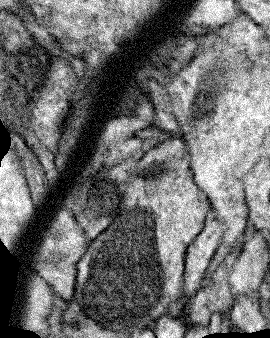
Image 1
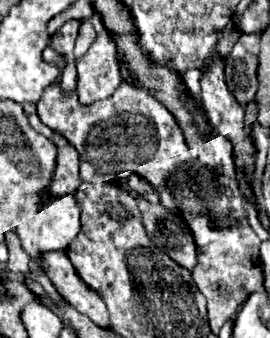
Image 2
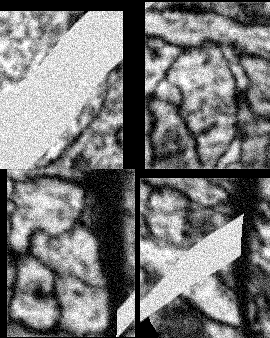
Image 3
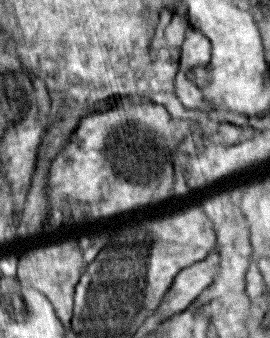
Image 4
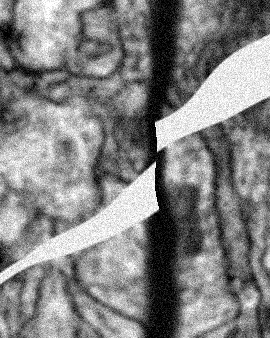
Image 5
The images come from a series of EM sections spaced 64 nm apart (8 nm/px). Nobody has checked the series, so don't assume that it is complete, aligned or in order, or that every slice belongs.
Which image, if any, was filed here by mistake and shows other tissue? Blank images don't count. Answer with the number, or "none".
none

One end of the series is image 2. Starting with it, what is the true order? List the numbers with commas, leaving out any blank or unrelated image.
2, 1, 4, 5, 3

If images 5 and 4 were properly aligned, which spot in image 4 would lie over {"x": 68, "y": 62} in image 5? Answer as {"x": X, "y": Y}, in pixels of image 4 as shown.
{"x": 220, "y": 99}

